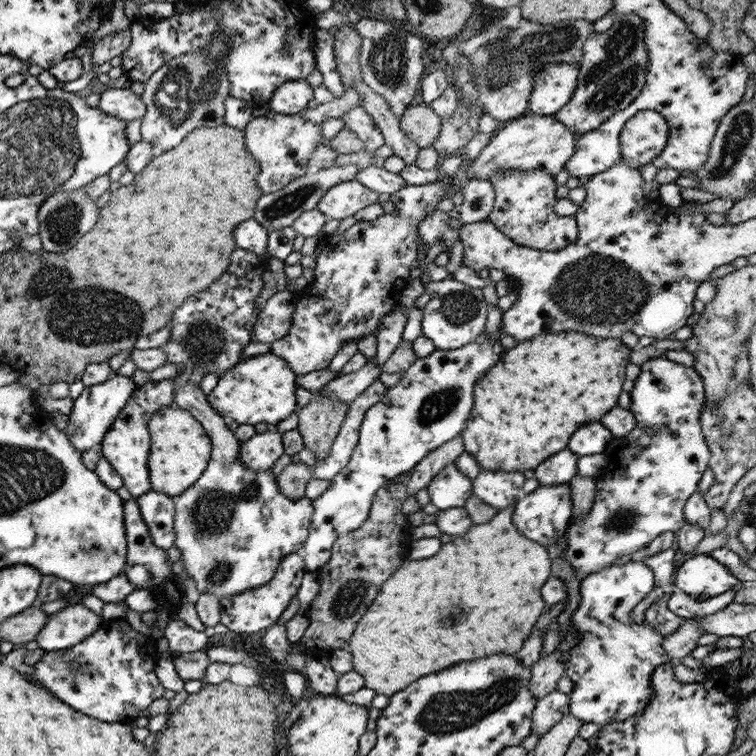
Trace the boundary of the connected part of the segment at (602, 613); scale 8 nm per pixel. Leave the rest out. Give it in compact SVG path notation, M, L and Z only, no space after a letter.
M630 561L624 565L610 565L581 579L582 601L571 618L581 636L569 652L570 660L567 663L566 677L574 683L569 694L569 712L583 723L594 722L604 725L608 722L622 722L626 718L632 718L634 714L640 714L654 698L651 680L655 667L675 663L662 649L664 637L656 633L645 620L641 624L637 624L631 618L632 610L651 590L654 590L652 568L644 566L641 561Z

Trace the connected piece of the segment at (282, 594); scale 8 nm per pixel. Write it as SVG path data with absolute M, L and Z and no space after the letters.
M296 552L284 556L270 582L266 582L264 586L258 586L258 588L219 600L221 624L238 633L265 632L273 626L274 622L279 620L292 602L292 598L296 597L300 586L302 586L301 580L308 572L302 553Z

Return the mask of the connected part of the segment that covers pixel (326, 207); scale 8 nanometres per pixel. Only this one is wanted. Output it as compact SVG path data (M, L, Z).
M346 180L328 190L316 208L328 218L341 221L378 203L380 194L361 184L358 180Z

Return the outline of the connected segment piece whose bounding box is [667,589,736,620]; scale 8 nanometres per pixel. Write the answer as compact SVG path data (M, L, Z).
M730 589L716 597L697 601L692 595L676 590L668 600L667 606L671 612L680 616L683 620L695 617L702 618L727 608L734 601L734 594L736 594L736 591Z

